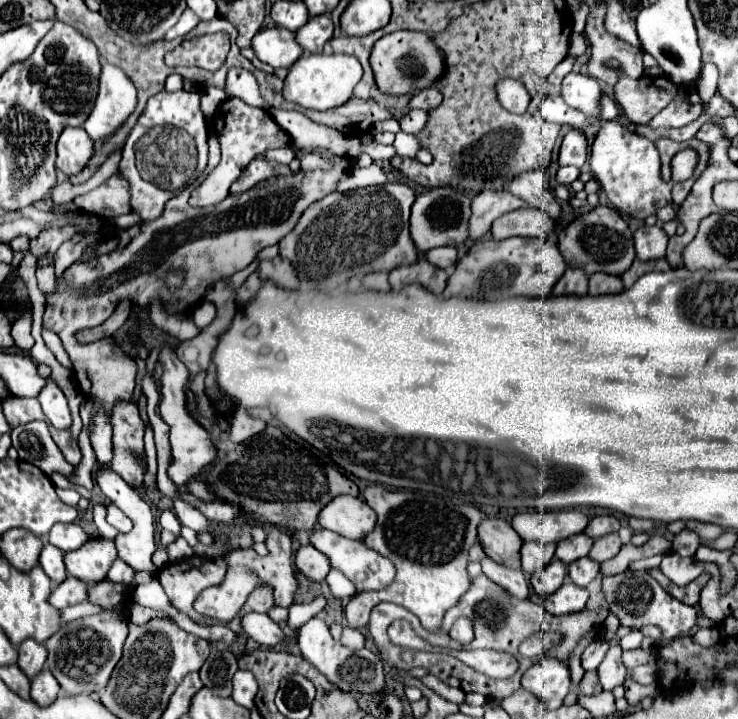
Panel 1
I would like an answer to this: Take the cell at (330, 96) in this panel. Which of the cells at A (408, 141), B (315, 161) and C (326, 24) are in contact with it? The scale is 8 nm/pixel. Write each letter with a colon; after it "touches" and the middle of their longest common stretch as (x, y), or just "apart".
A: apart
B: apart
C: touches (313, 52)

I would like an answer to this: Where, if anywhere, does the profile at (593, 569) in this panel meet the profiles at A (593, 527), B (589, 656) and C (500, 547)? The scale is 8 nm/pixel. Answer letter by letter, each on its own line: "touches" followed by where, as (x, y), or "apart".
A: apart
B: apart
C: apart

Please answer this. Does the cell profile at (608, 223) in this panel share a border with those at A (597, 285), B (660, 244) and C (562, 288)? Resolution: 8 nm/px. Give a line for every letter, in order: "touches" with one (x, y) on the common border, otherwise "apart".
A: touches (610, 274)
B: touches (643, 260)
C: touches (580, 269)

